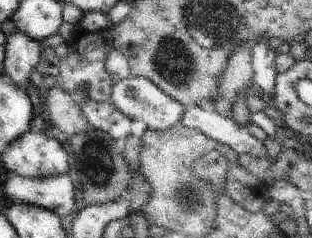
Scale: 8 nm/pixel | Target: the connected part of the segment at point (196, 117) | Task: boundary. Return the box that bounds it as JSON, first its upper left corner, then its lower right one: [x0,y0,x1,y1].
[179,107,267,157]

